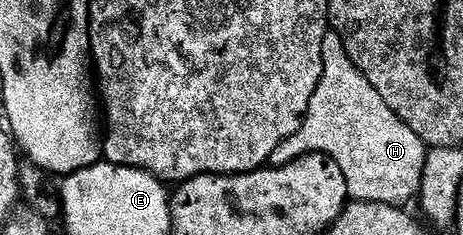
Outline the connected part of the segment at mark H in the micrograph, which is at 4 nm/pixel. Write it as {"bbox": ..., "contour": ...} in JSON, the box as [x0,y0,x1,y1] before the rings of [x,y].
{"bbox":[270,30,428,205],"contour":[[[327,30],[324,37],[324,69],[320,85],[316,85],[316,93],[310,102],[308,113],[296,133],[288,137],[272,153],[270,163],[275,167],[282,167],[286,163],[298,159],[301,155],[310,155],[314,151],[321,151],[324,155],[330,155],[340,165],[344,173],[344,181],[348,181],[348,193],[350,199],[360,203],[383,203],[384,205],[406,205],[406,202],[417,200],[418,190],[422,184],[424,173],[424,161],[428,150],[422,138],[401,119],[397,113],[376,93],[376,89],[360,73],[360,69],[348,57],[346,46],[342,44],[337,31]]]}

